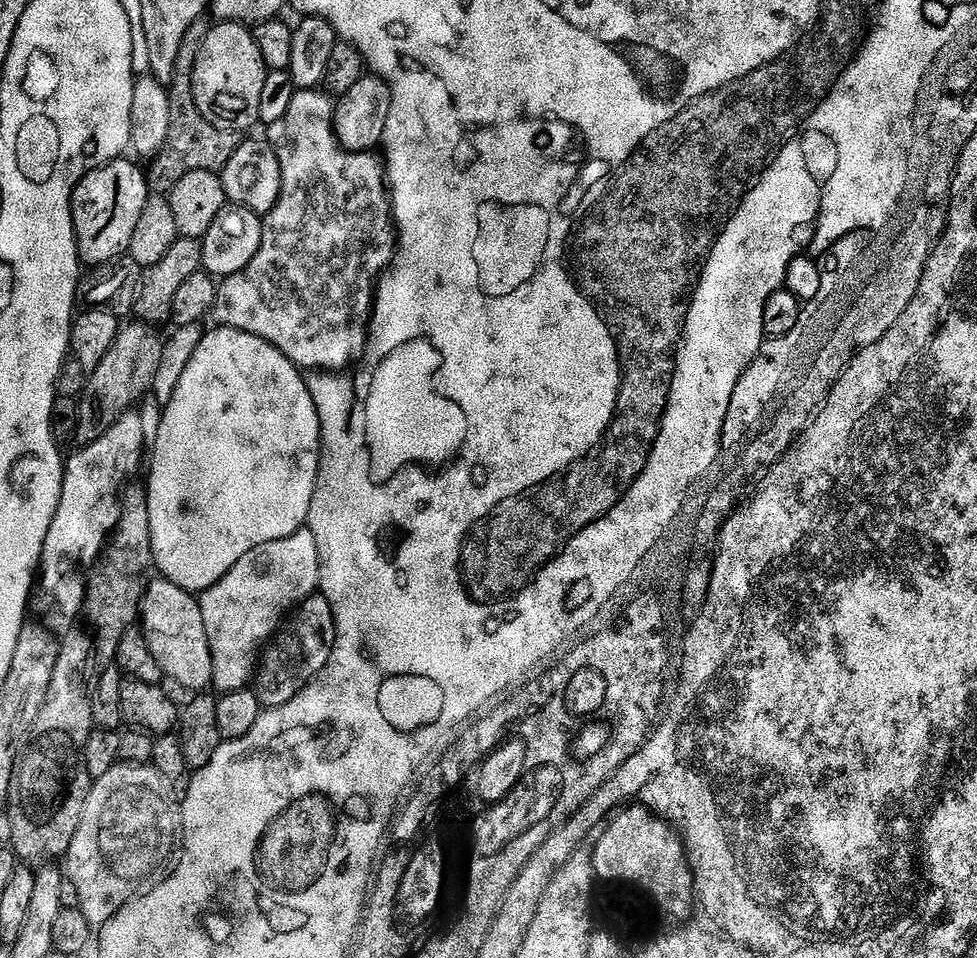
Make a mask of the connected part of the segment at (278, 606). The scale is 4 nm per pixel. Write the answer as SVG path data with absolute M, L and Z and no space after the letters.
M305 526L296 533L290 535L289 537L284 537L282 539L278 539L276 541L266 542L266 544L260 544L260 546L256 546L256 548L252 548L250 552L246 552L234 564L234 566L227 572L216 584L212 584L209 589L205 590L199 595L198 598L198 606L201 610L201 616L204 624L204 628L207 632L207 642L208 649L211 652L211 660L212 660L212 678L211 685L215 688L215 686L219 689L218 692L222 694L226 694L229 692L243 691L252 681L255 672L254 666L254 650L256 650L256 642L260 640L260 638L264 638L270 633L270 628L268 626L274 626L274 624L282 624L285 614L288 611L291 611L294 607L297 607L299 604L306 602L311 596L312 592L315 593L316 587L320 585L320 556L317 554L317 542L313 536L313 532L311 528Z

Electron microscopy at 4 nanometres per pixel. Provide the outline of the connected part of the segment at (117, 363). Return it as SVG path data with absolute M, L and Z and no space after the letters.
M135 322L129 328L121 327L102 362L91 369L88 385L84 388L84 401L80 404L80 421L76 424L76 436L89 442L103 435L111 427L126 403L134 394L149 387L153 381L156 367L160 363L162 340L155 336L153 329L143 322Z

